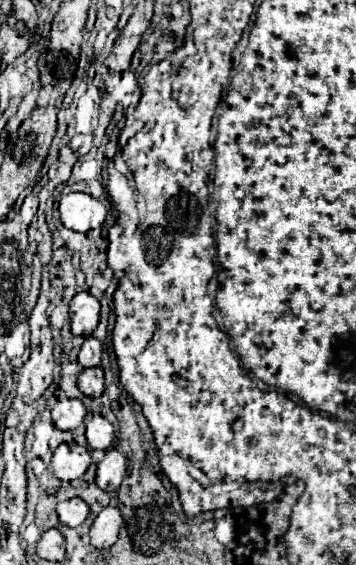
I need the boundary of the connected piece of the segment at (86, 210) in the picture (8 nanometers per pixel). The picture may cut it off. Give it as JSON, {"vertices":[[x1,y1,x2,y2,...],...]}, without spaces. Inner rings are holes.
{"vertices":[[69,193,63,195,59,201,59,215,61,215,61,223,67,229,85,233,89,229,101,227,107,209,99,199,87,193]]}

